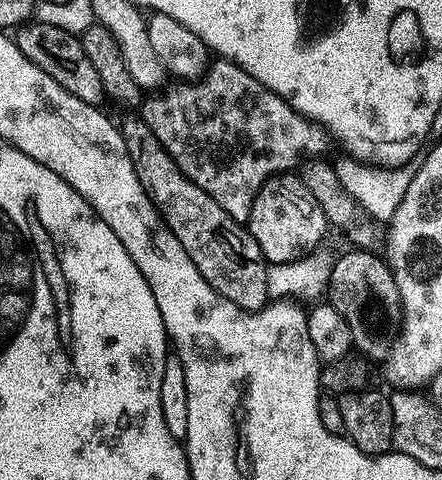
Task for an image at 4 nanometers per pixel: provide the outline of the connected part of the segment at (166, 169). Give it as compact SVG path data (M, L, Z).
M142 119L128 121L122 125L126 151L134 171L144 184L148 196L154 202L163 224L182 243L186 255L198 267L198 271L230 303L242 307L251 313L257 313L269 304L268 295L268 260L262 255L254 235L241 222L228 214L198 183L194 183L180 170L178 163L170 159L166 147L158 143L158 135L146 127Z

